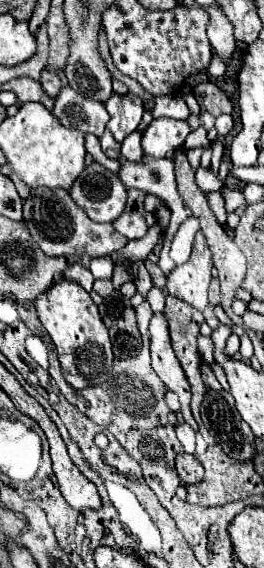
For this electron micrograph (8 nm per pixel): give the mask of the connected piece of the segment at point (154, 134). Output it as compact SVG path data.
M173 118L153 120L141 138L143 152L145 156L153 156L153 158L173 156L175 150L183 146L189 132L191 128L183 120L173 120Z

